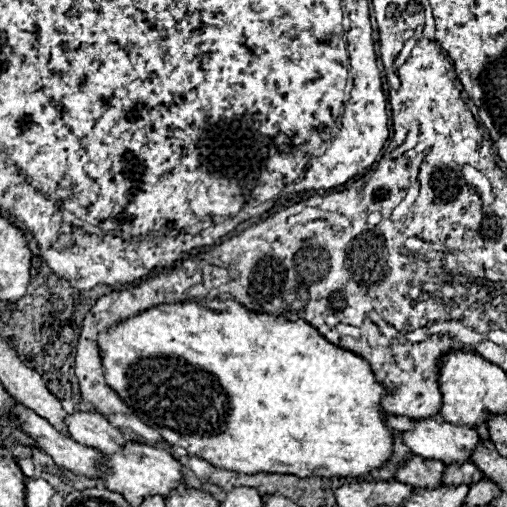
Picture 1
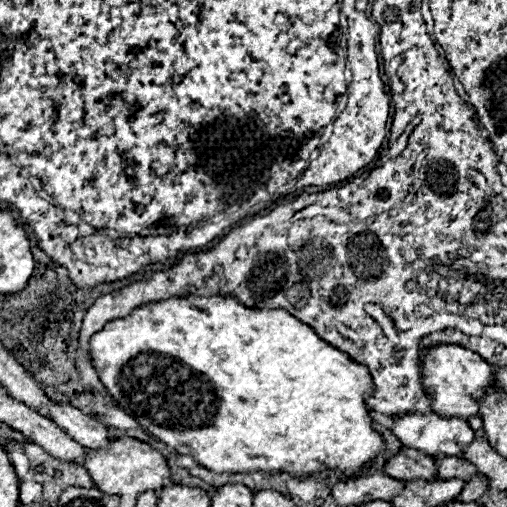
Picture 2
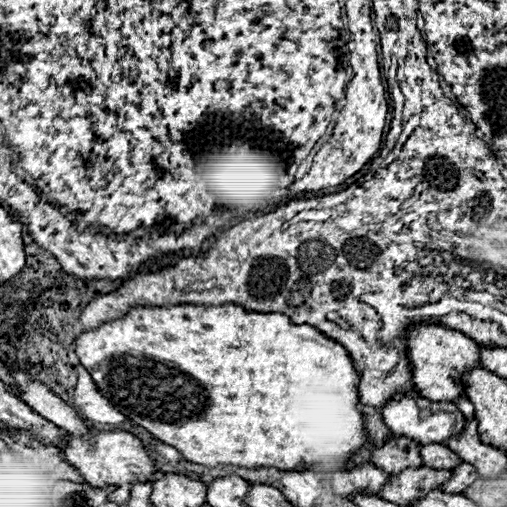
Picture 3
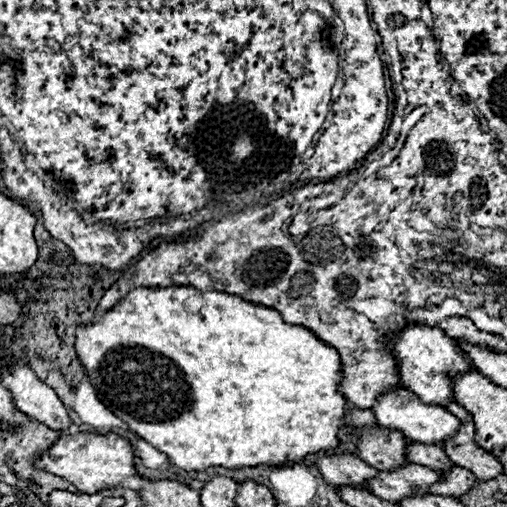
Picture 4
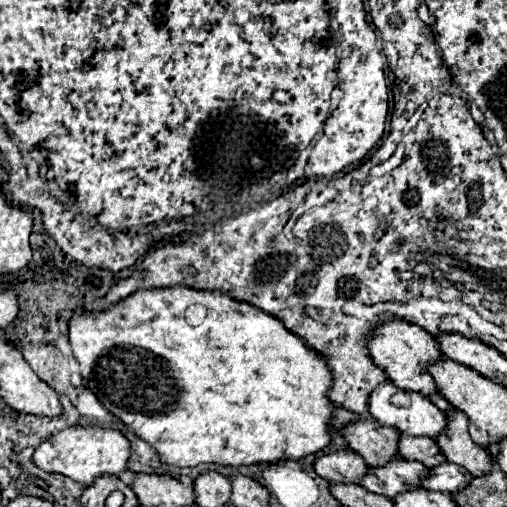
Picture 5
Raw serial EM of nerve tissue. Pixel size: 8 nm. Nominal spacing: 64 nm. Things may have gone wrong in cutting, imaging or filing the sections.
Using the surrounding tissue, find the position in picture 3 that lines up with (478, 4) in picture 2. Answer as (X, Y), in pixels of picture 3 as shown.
(466, 15)

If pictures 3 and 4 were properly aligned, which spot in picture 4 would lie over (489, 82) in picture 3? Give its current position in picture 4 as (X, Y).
(500, 78)

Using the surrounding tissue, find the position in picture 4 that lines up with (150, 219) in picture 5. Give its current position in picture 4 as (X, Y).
(149, 213)

